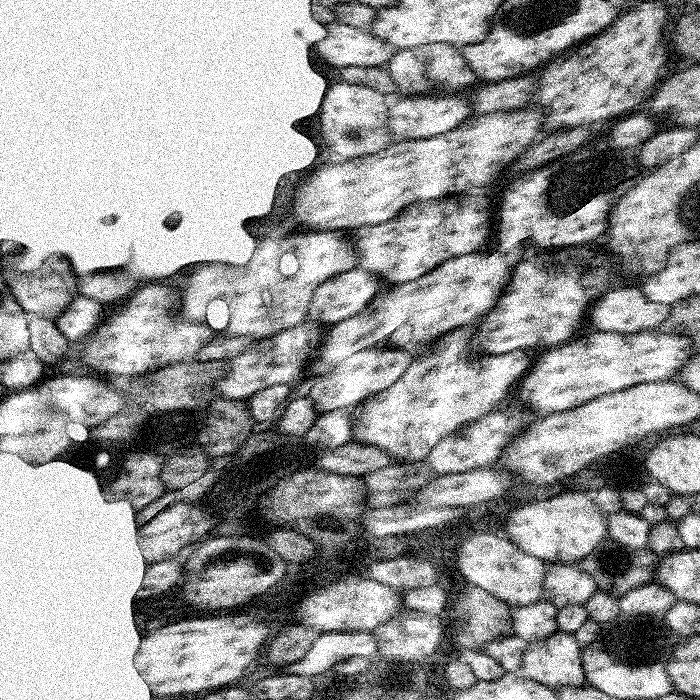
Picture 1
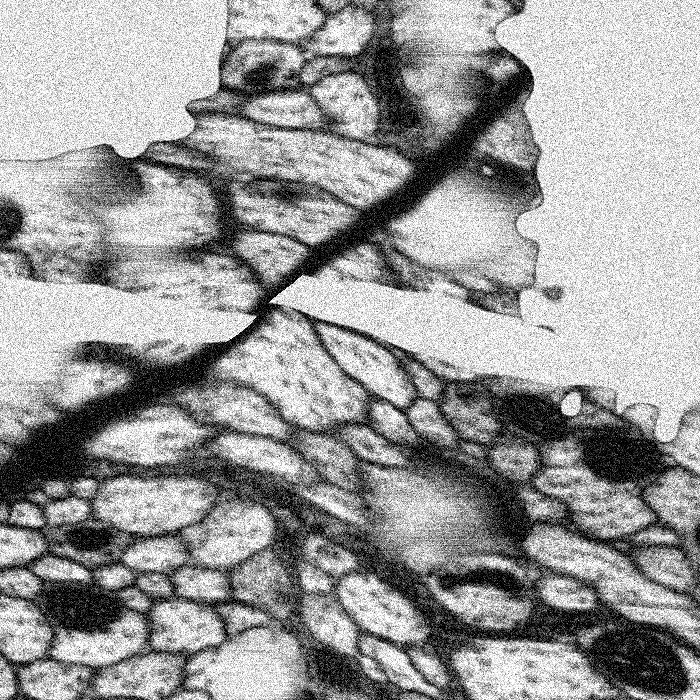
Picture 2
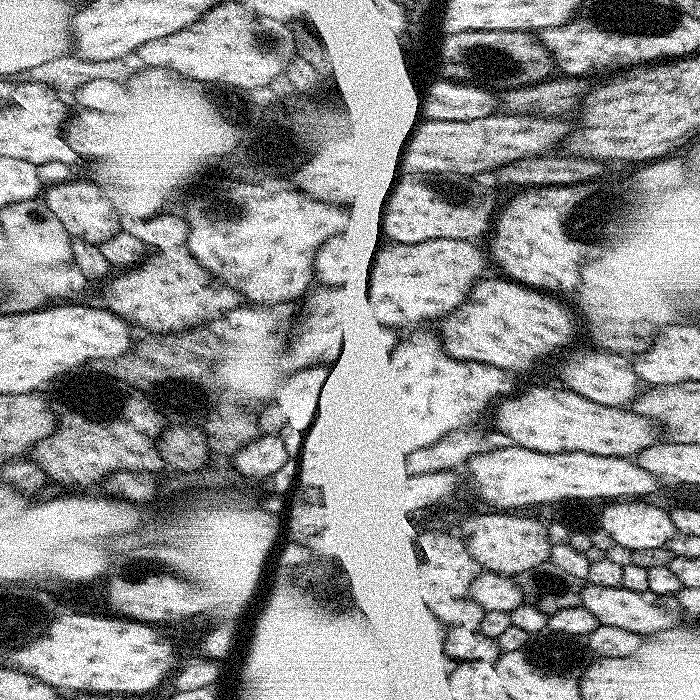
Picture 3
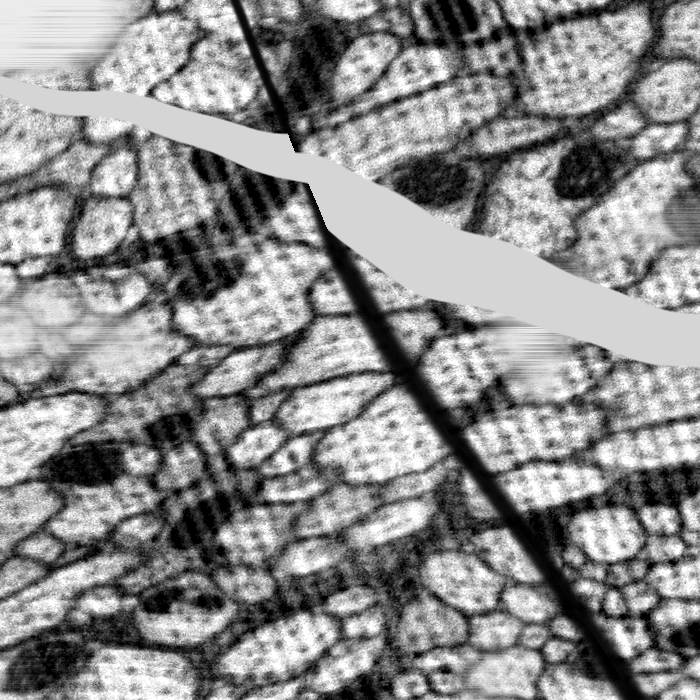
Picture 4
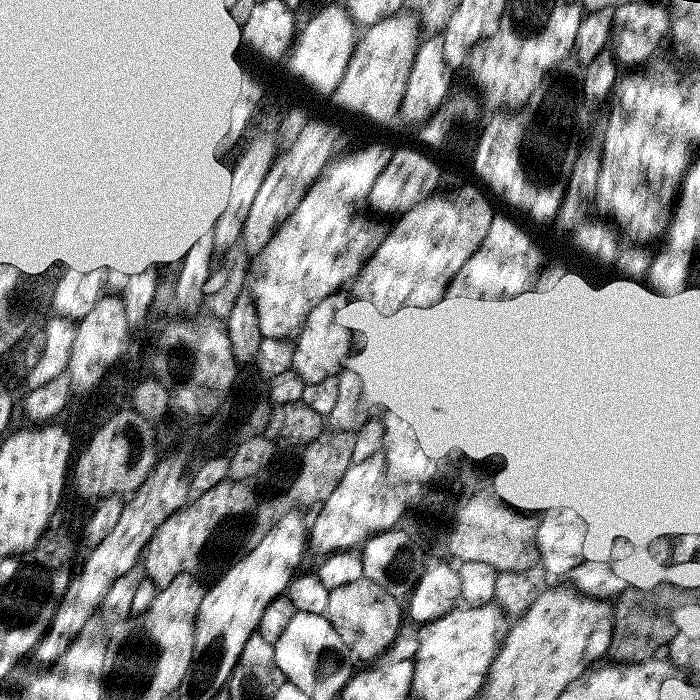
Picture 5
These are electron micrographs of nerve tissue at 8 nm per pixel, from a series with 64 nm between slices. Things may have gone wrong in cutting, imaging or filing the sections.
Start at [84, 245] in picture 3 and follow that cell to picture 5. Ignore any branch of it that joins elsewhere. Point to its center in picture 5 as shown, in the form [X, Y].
[307, 593]

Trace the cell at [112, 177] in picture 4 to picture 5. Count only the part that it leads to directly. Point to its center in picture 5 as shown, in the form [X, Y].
[479, 578]

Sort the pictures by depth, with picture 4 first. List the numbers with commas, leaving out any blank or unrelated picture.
4, 3, 2, 1, 5

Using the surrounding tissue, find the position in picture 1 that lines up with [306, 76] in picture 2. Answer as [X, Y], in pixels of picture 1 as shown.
[385, 86]

